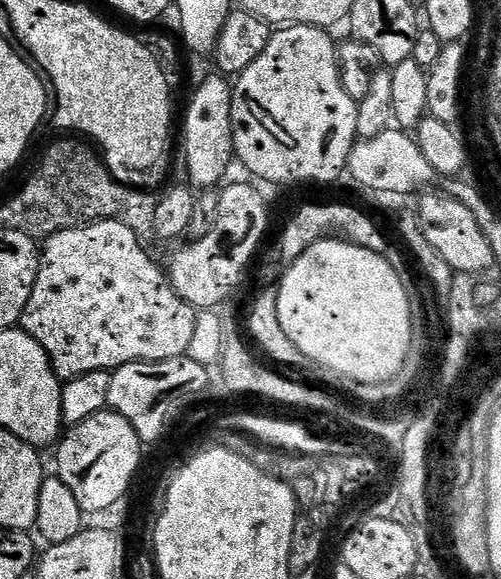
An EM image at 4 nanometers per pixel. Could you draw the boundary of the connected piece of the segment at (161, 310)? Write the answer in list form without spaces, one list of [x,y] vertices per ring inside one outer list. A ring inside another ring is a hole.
[[[122,218],[100,219],[98,223],[88,223],[86,227],[74,227],[68,231],[58,231],[42,244],[39,257],[39,272],[37,281],[33,285],[33,293],[29,297],[29,305],[25,305],[21,320],[22,330],[28,331],[36,341],[45,349],[49,357],[52,369],[60,380],[66,381],[73,377],[81,377],[85,373],[94,371],[114,371],[115,368],[126,363],[152,363],[153,361],[165,361],[173,357],[181,357],[187,354],[189,344],[193,342],[193,325],[197,311],[183,300],[176,292],[175,286],[171,284],[168,272],[163,271],[151,260],[149,252],[143,248],[141,240],[135,236],[135,231],[129,224],[123,223]]]

